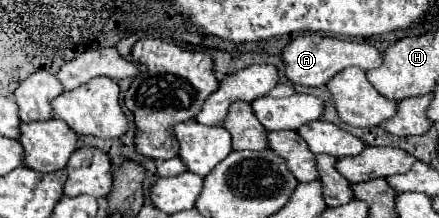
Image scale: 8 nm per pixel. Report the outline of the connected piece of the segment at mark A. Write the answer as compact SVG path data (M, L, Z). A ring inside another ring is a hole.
M316 33L296 37L282 53L286 63L286 75L290 81L308 85L308 87L322 87L326 85L336 73L346 67L360 67L364 71L376 69L382 65L382 53L368 45L368 43L354 43L354 41L340 41L334 37L322 37Z

